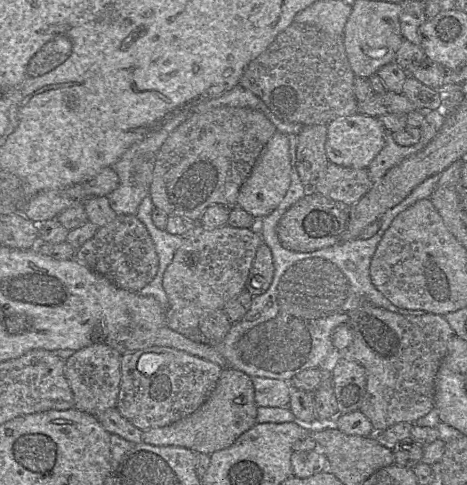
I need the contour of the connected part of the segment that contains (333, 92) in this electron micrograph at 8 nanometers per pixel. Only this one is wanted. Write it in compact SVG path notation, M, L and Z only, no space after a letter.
M294 21L248 64L238 84L261 99L280 120L306 126L357 113L355 77L342 36Z

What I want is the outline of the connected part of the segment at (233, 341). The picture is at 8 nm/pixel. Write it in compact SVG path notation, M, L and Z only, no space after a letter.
M288 135L289 153L292 160L291 183L286 195L278 207L269 215L257 221L255 228L260 233L263 243L271 249L274 264L274 277L269 289L253 297L251 305L245 316L238 322L232 323L225 338L215 349L226 359L227 367L240 370L250 377L266 377L290 381L299 372L329 365L335 358L335 348L332 344L332 333L340 325L347 323L352 312L362 302L369 302L377 307L401 315L422 316L426 312L418 309L404 309L394 306L382 293L380 293L370 279L370 262L375 250L384 234L379 231L370 238L344 240L333 246L322 248L313 252L294 252L282 246L277 235L277 224L281 216L309 189L306 188L294 168L295 152L298 144L298 135Z

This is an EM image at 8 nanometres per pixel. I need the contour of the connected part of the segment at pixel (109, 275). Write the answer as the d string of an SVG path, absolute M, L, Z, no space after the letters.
M119 215L103 227L98 227L94 236L76 250L79 262L103 275L117 287L139 292L157 274L159 260L154 243L145 225L136 215Z

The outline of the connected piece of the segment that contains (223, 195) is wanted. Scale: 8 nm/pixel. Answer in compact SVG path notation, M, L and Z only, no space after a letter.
M223 106L204 113L193 112L193 115L189 115L188 110L155 155L148 193L154 207L168 216L181 216L193 223L200 223L202 214L209 206L223 205L228 209L238 207L237 197L242 184L276 132L275 125L262 112L250 108Z

